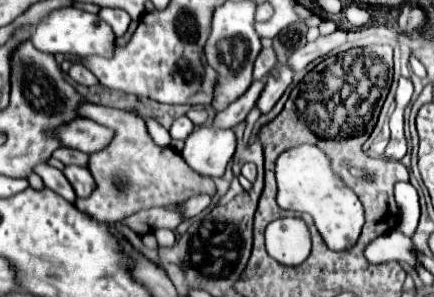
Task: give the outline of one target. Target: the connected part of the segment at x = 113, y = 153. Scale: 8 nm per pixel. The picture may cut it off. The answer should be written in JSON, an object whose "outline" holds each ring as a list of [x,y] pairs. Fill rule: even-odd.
{"outline":[[[81,102],[77,106],[77,116],[91,118],[97,124],[103,124],[113,130],[113,140],[109,142],[109,146],[105,146],[101,152],[89,154],[87,168],[93,174],[95,184],[97,184],[93,194],[87,198],[75,200],[75,206],[81,212],[93,216],[95,220],[105,220],[109,224],[115,224],[117,220],[123,220],[125,216],[131,216],[133,212],[137,212],[141,208],[167,206],[171,202],[187,200],[189,196],[193,196],[197,192],[215,194],[213,180],[193,172],[177,150],[173,150],[169,146],[167,148],[157,146],[151,140],[147,128],[145,128],[145,122],[139,116],[121,112],[117,108],[89,104],[89,102],[85,102],[85,104]],[[113,172],[125,172],[125,176],[129,176],[129,196],[125,196],[125,200],[121,200],[121,196],[117,196],[117,192],[113,192]]]}

